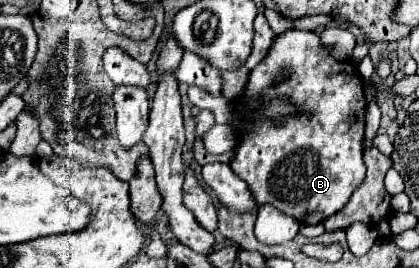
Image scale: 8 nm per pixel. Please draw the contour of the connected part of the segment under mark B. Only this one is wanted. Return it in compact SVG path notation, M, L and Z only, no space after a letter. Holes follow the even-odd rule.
M297 28L285 30L275 36L267 56L249 72L243 94L233 100L233 126L239 132L239 140L229 166L249 184L259 204L273 204L301 224L319 224L339 212L365 178L365 110L365 86L357 66L351 60L333 58L333 46L325 46L315 32ZM273 100L285 100L295 112L281 116L279 120L257 118L255 112L263 112Z

